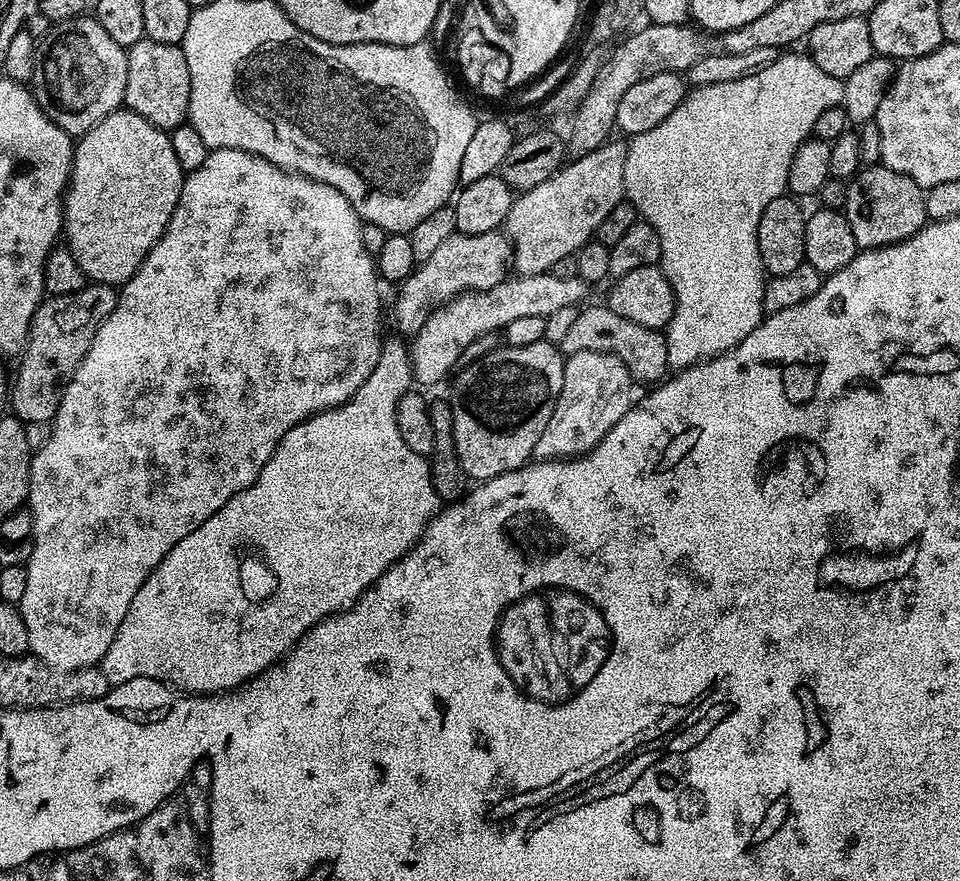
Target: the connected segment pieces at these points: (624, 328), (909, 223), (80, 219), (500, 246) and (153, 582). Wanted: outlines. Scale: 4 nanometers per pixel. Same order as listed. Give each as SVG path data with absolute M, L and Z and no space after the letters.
M603 303L592 304L589 308L581 307L578 318L571 324L566 338L558 344L565 357L578 354L582 350L609 352L614 354L630 370L633 381L637 385L655 385L669 375L668 355L666 354L666 335L659 328L638 326L638 322L630 322L630 318L618 318L614 310Z
M883 162L861 167L860 171L847 181L847 186L848 193L842 211L850 222L857 249L885 248L897 244L918 234L925 224L929 223L925 189L920 188L914 178L898 174L898 170L890 170Z
M114 111L75 141L72 173L64 194L62 236L70 254L74 254L74 262L78 262L89 281L122 286L136 273L146 254L162 238L174 206L178 206L185 175L178 166L171 135L137 112Z
M497 230L490 234L462 234L453 231L452 236L445 240L440 240L436 244L436 249L428 257L419 261L416 271L409 276L395 289L396 301L392 304L392 316L396 319L396 328L400 332L405 332L408 338L416 335L417 330L428 320L428 313L440 307L441 304L448 303L453 296L460 295L461 292L481 292L490 290L504 281L510 270L512 259L512 245L508 243L507 235L503 231Z
M385 339L376 368L370 378L366 378L366 382L362 382L360 389L348 399L348 403L339 404L325 412L317 412L315 416L290 429L280 440L280 445L276 447L266 466L262 466L255 482L246 486L246 490L234 494L234 498L230 498L230 502L226 502L222 510L210 514L210 518L206 518L206 522L202 522L198 530L190 530L190 534L186 534L186 538L182 538L178 546L174 546L174 550L170 550L170 554L166 554L166 558L158 562L146 582L142 582L138 594L134 594L134 602L130 602L126 610L126 618L122 618L122 626L118 626L118 634L114 634L114 642L110 642L110 650L106 650L98 665L102 674L108 676L109 683L115 686L130 682L132 678L150 678L168 686L180 684L179 691L184 694L230 692L245 681L261 676L267 668L280 661L319 620L325 620L333 612L342 612L345 608L352 607L359 596L395 560L401 560L419 542L424 527L438 511L438 497L431 484L430 463L425 456L414 454L414 450L406 446L396 422L398 402L413 384L409 349L405 345L403 348L394 340Z

